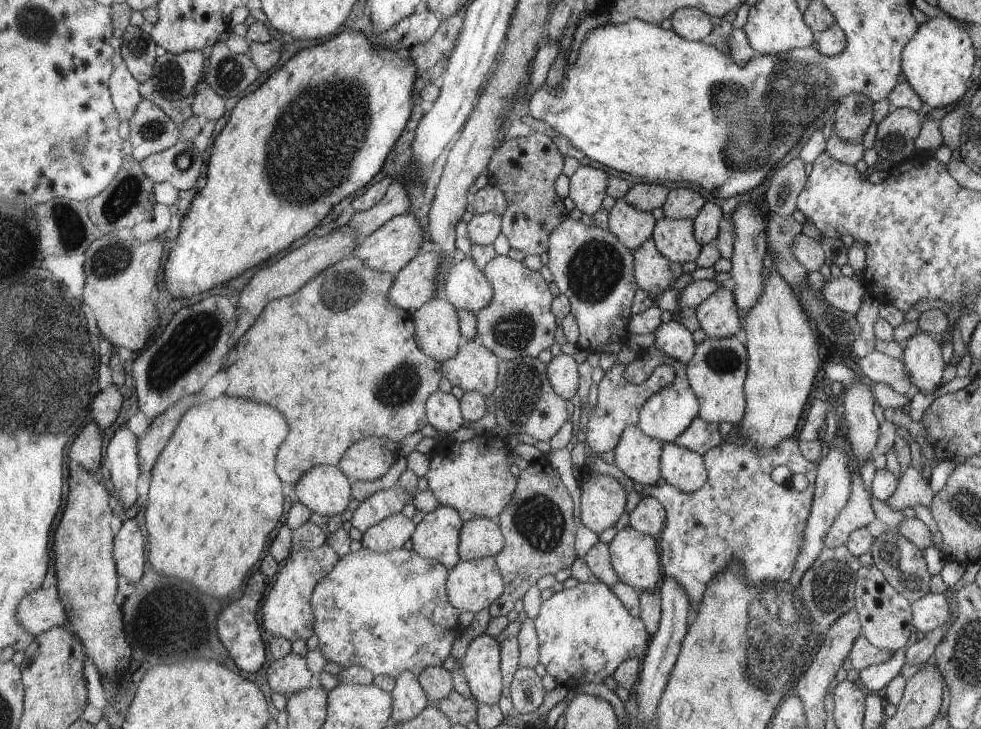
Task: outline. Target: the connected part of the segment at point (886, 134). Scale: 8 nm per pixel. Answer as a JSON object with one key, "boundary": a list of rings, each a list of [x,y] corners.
{"boundary":[[[898,108],[888,113],[888,116],[875,127],[876,138],[874,148],[880,158],[892,162],[897,167],[914,152],[914,138],[920,132],[920,124],[925,121],[922,114],[916,114],[909,108]]]}

